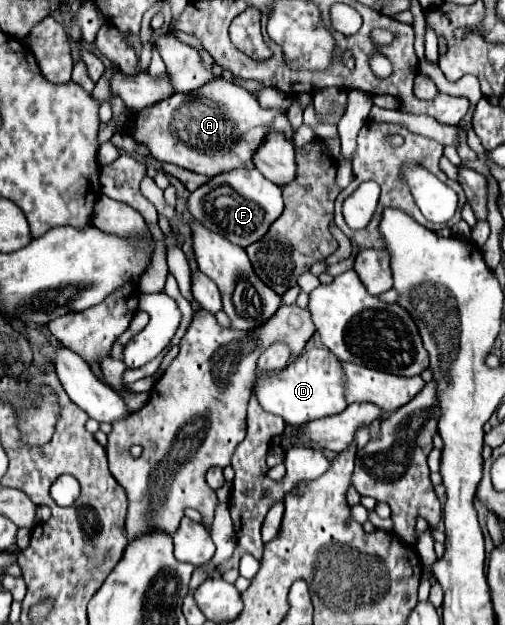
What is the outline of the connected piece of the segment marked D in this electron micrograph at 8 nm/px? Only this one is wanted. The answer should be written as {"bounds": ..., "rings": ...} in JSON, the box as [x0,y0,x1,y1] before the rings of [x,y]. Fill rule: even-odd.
{"bounds":[255,347,347,425],"rings":[[[325,347],[303,351],[285,369],[269,375],[261,375],[255,381],[255,391],[261,407],[273,415],[279,415],[289,425],[305,425],[309,421],[337,415],[347,407],[345,401],[345,377],[341,361]]]}

